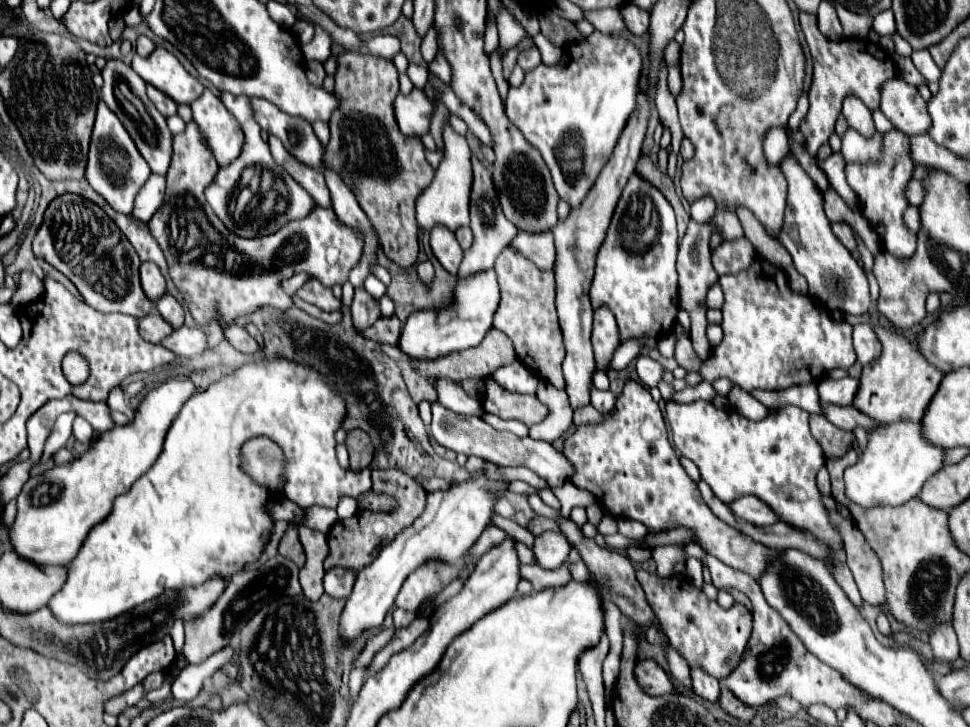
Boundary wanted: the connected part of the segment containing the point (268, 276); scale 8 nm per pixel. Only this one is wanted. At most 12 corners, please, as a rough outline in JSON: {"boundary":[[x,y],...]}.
{"boundary":[[174,137],[148,221],[198,323],[262,305],[302,271],[348,281],[362,239],[314,207],[242,239],[204,199],[218,161]]}

